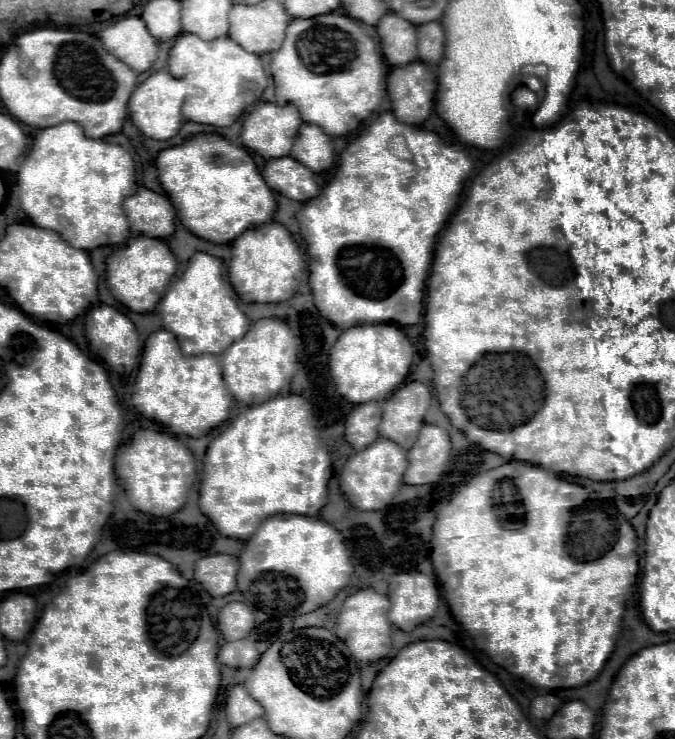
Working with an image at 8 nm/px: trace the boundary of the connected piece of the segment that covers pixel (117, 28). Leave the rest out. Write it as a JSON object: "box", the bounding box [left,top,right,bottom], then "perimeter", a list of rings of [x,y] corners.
{"box":[99,16,157,72],"perimeter":[[[127,16],[107,26],[99,40],[111,56],[135,72],[147,72],[157,58],[157,42],[147,34],[147,26],[143,26],[139,16]]]}

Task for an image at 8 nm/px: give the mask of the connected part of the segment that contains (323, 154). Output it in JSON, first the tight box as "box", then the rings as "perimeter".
{"box":[291,124,333,172],"perimeter":[[[303,124],[291,148],[291,156],[303,162],[313,172],[323,172],[333,166],[333,144],[331,138],[313,124]]]}

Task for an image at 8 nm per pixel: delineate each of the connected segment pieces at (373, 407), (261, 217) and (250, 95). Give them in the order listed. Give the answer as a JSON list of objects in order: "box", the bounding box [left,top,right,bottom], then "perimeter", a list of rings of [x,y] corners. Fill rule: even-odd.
[{"box":[345,402,381,450],"perimeter":[[[365,402],[353,408],[345,422],[345,440],[355,448],[363,450],[371,442],[379,438],[377,426],[381,418],[381,404],[379,402]]]},{"box":[157,134,275,244],"perimeter":[[[199,134],[181,146],[161,150],[157,170],[159,182],[171,198],[181,224],[207,242],[229,244],[243,230],[263,226],[273,218],[275,196],[253,158],[245,148],[217,134]]]},{"box":[167,34,267,128],"perimeter":[[[195,34],[177,36],[173,48],[169,50],[167,70],[183,72],[179,78],[185,78],[189,84],[197,86],[201,94],[189,96],[183,104],[183,116],[189,122],[207,124],[225,128],[231,126],[249,104],[255,104],[267,86],[267,76],[263,72],[261,58],[243,50],[229,36],[215,38],[211,42],[201,40]]]}]

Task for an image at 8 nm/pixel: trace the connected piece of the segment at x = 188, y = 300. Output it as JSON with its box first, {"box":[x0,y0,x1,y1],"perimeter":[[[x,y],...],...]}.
{"box":[159,252,249,354],"perimeter":[[[205,252],[191,256],[183,276],[175,280],[161,298],[159,312],[163,316],[163,326],[177,336],[185,354],[219,354],[231,342],[239,340],[249,328],[249,320],[233,300],[231,286],[221,276],[221,260]]]}

